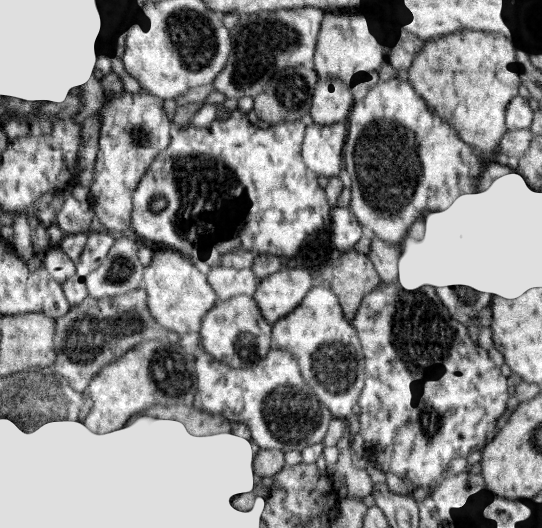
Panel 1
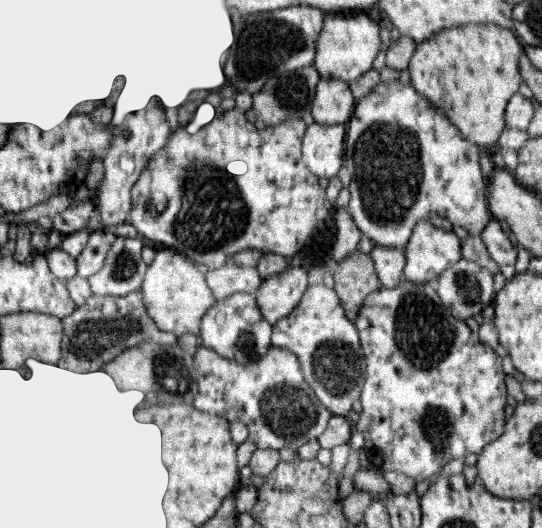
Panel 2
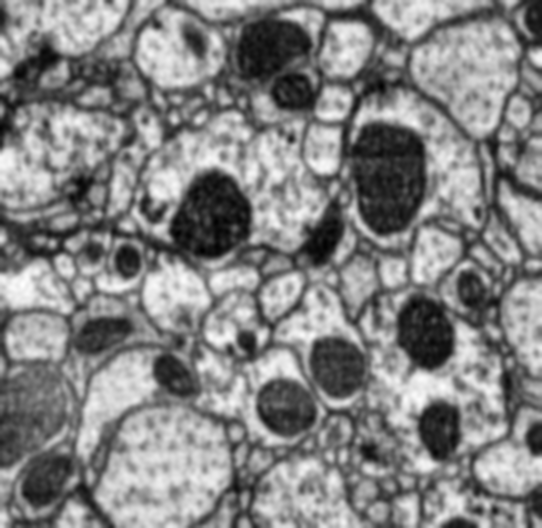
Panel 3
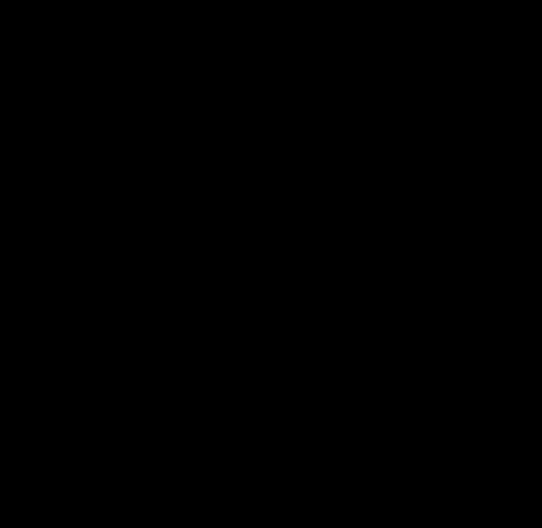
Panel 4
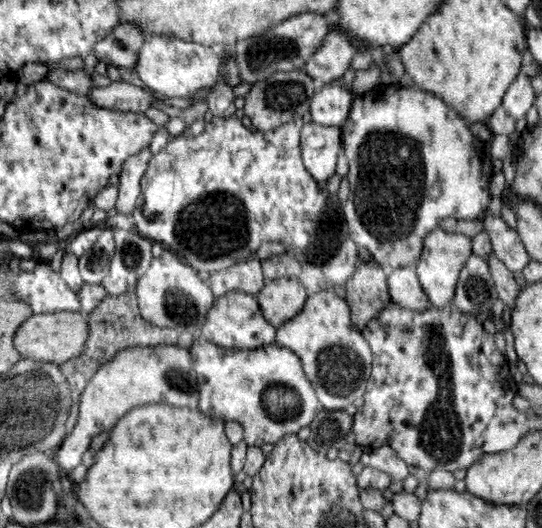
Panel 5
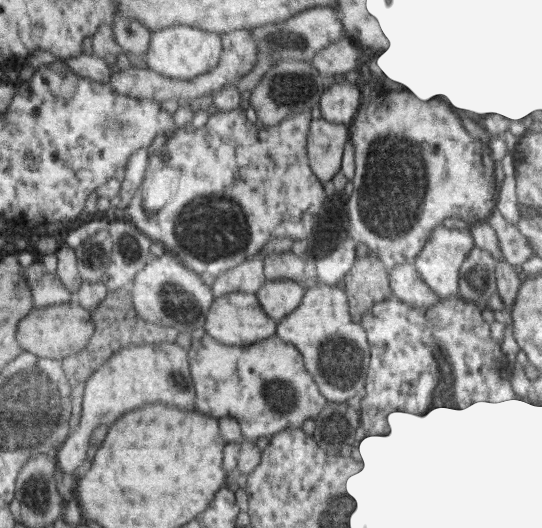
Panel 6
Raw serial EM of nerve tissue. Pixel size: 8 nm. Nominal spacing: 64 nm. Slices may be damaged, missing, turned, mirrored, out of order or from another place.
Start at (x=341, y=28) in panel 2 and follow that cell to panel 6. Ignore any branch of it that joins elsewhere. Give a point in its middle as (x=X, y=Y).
(x=337, y=60)

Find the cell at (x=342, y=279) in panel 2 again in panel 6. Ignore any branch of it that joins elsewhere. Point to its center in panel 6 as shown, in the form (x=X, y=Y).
(x=368, y=283)

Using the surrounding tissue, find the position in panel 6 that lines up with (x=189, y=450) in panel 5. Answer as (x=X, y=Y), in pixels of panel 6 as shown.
(x=183, y=447)

